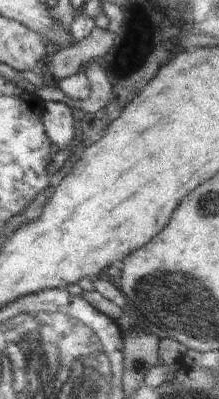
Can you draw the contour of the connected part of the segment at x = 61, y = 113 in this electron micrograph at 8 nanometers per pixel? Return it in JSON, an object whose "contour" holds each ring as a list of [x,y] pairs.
{"contour":[[[44,101],[41,104],[44,109],[42,121],[49,142],[60,149],[69,146],[75,136],[75,111],[61,101]]]}

